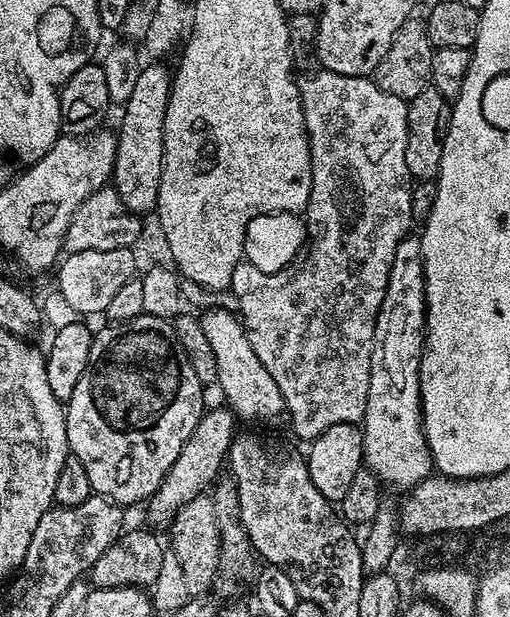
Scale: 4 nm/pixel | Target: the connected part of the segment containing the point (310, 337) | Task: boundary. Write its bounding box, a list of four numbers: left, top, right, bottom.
[231,69,415,441]

